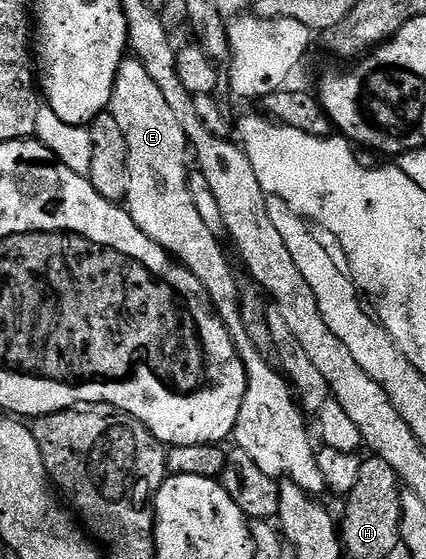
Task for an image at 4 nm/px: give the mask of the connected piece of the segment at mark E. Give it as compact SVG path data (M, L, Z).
M137 59L122 60L113 83L113 96L109 99L108 111L113 113L115 122L119 122L119 130L123 130L123 138L127 138L129 181L124 203L127 205L129 217L133 219L135 226L139 226L139 230L143 230L143 234L147 234L147 238L155 241L164 252L169 253L172 259L176 260L178 264L182 264L191 274L195 274L195 278L199 278L203 290L207 290L213 309L217 311L217 317L231 334L239 358L245 367L247 394L243 394L243 406L239 410L239 418L236 426L233 427L232 435L232 439L237 440L236 447L247 453L254 460L255 466L259 466L259 470L263 470L263 474L274 478L288 478L310 494L324 493L326 486L323 470L319 470L317 452L315 447L313 448L312 442L309 441L308 430L305 429L304 418L306 419L306 417L295 399L295 393L289 381L267 358L263 358L263 354L259 354L255 342L251 342L251 337L247 334L246 327L243 326L239 276L233 273L233 268L229 265L224 250L221 249L222 241L215 234L211 234L211 230L207 230L199 210L195 210L195 202L191 202L189 139L183 134L183 126L179 126L171 106L167 106L159 86L155 86L151 74L147 74L147 70Z

